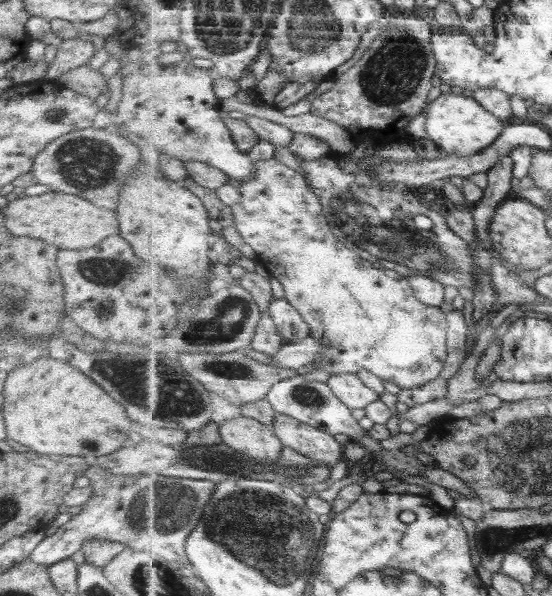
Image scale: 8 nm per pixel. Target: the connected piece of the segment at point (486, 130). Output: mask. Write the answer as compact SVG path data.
M452 92L441 94L427 110L426 129L428 137L433 138L445 154L472 156L491 147L503 136L508 126L492 111L487 110L474 96L454 95Z

